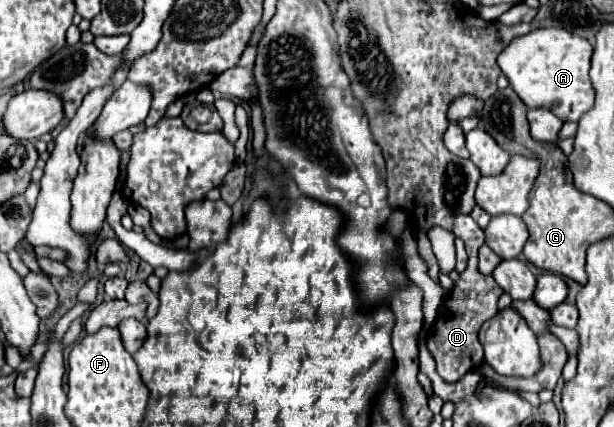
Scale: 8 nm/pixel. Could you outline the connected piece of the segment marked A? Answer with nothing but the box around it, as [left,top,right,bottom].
[498,27,596,123]

